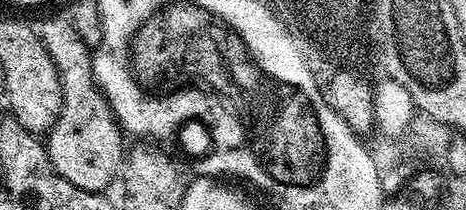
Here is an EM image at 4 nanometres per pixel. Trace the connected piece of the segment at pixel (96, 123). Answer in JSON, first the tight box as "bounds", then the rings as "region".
{"bounds":[37,16,125,194],"region":[[[67,16],[45,19],[38,23],[37,33],[57,68],[61,82],[61,110],[45,138],[46,161],[61,177],[69,180],[69,184],[94,194],[106,191],[106,186],[120,177],[125,165],[125,134],[115,121],[107,99],[95,85],[95,73],[91,67],[92,47],[85,45],[77,32],[73,32],[73,24]]]}

